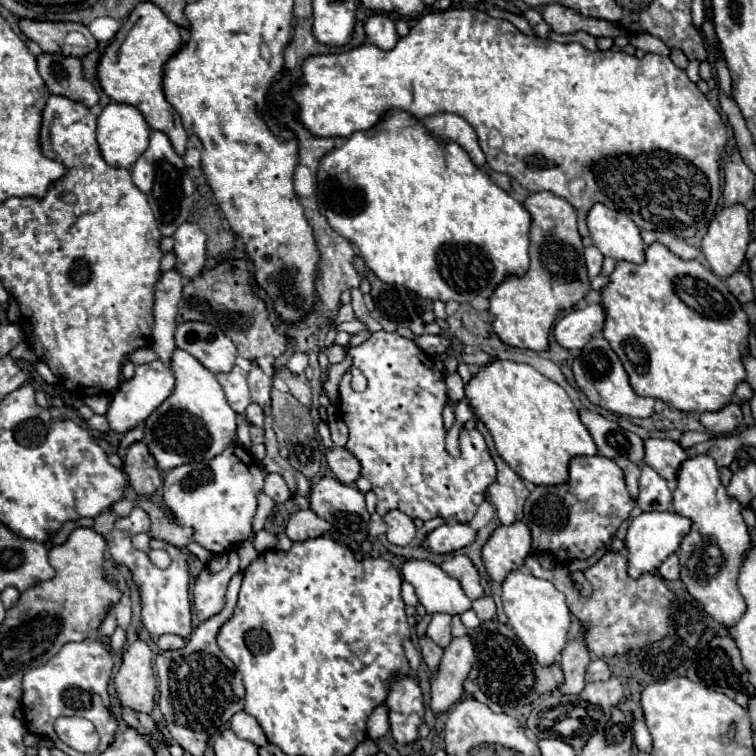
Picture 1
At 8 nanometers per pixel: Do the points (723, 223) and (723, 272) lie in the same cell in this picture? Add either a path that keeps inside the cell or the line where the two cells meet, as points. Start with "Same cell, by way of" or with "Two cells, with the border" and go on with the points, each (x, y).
Same cell, by way of (725, 254)

